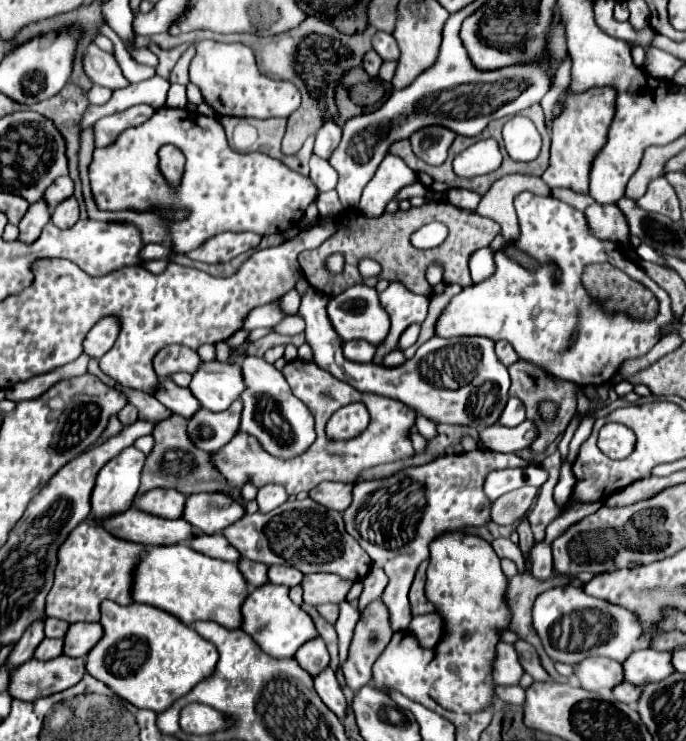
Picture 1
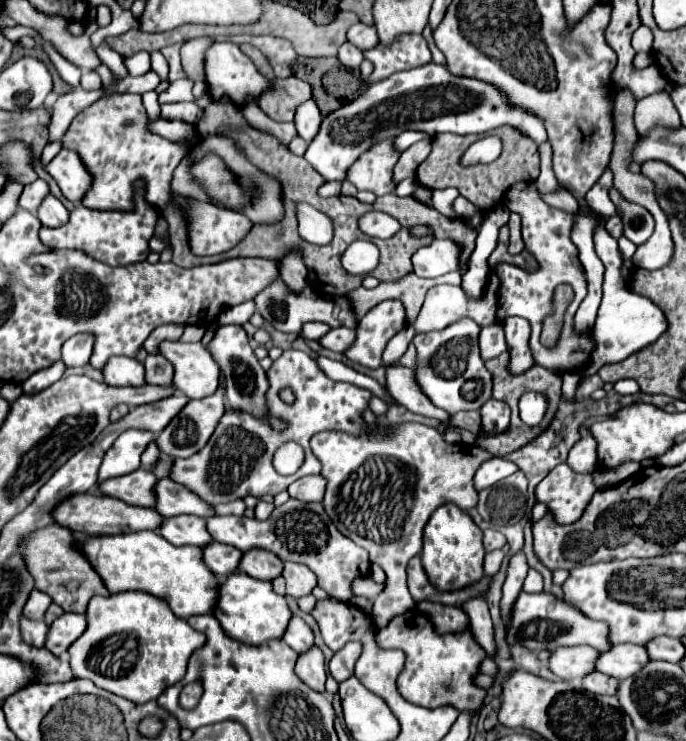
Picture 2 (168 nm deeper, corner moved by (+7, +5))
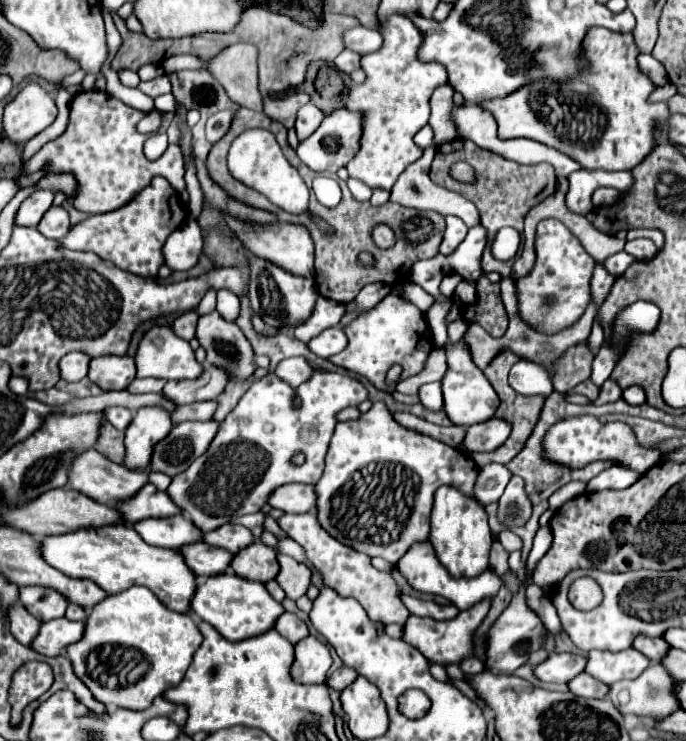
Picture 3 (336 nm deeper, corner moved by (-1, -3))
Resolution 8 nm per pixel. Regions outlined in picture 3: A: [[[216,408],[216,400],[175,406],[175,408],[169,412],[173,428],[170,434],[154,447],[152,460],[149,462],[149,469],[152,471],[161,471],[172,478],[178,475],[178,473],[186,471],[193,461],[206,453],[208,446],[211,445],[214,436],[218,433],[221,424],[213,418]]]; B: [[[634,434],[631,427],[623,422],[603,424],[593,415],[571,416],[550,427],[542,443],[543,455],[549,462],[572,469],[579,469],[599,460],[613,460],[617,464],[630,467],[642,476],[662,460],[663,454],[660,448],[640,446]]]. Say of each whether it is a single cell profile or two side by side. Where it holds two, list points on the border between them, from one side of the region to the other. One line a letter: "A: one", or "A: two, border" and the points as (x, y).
A: two, border (212, 418), (207, 420), (180, 421), (173, 426)
B: one

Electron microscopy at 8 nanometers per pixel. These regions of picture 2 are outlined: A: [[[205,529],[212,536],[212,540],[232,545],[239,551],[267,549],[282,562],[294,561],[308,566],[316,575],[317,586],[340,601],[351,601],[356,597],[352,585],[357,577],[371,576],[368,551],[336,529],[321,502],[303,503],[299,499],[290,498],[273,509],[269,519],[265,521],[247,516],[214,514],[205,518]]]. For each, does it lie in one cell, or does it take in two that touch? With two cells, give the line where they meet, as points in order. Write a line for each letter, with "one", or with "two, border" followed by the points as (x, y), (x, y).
A: one

